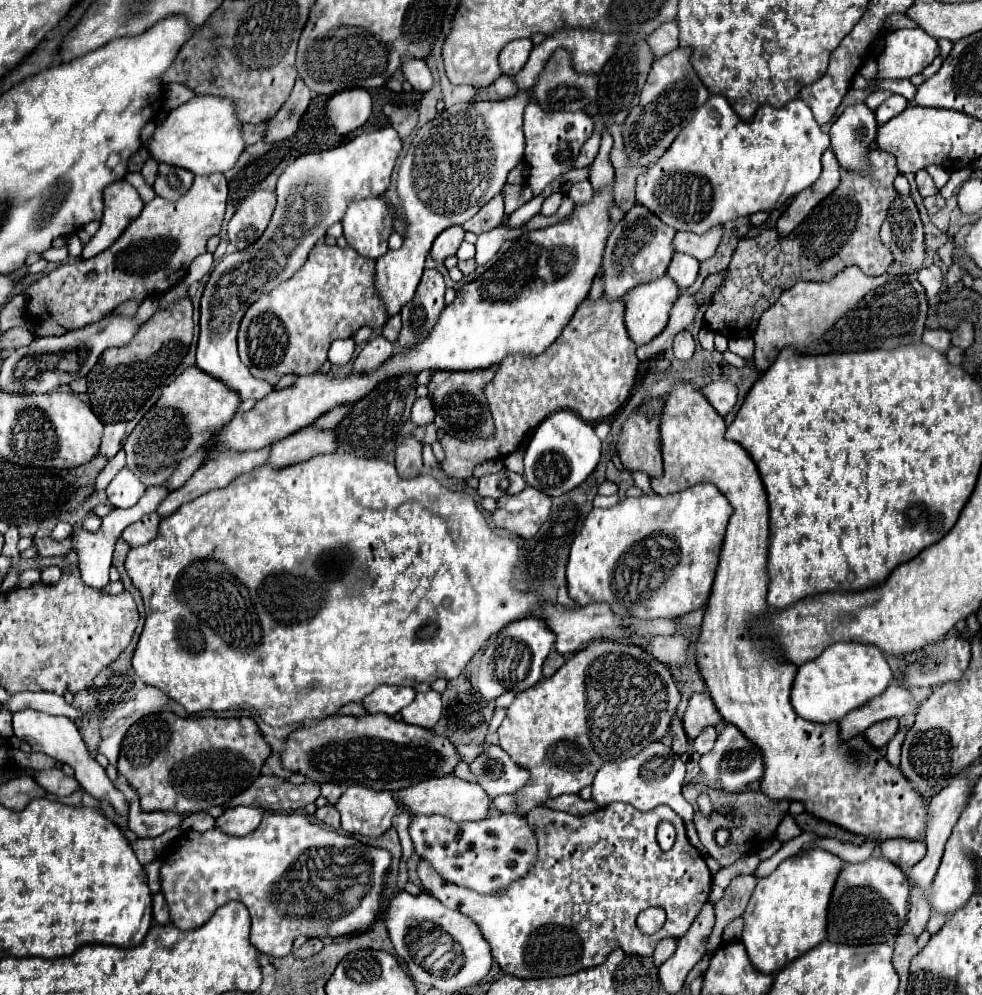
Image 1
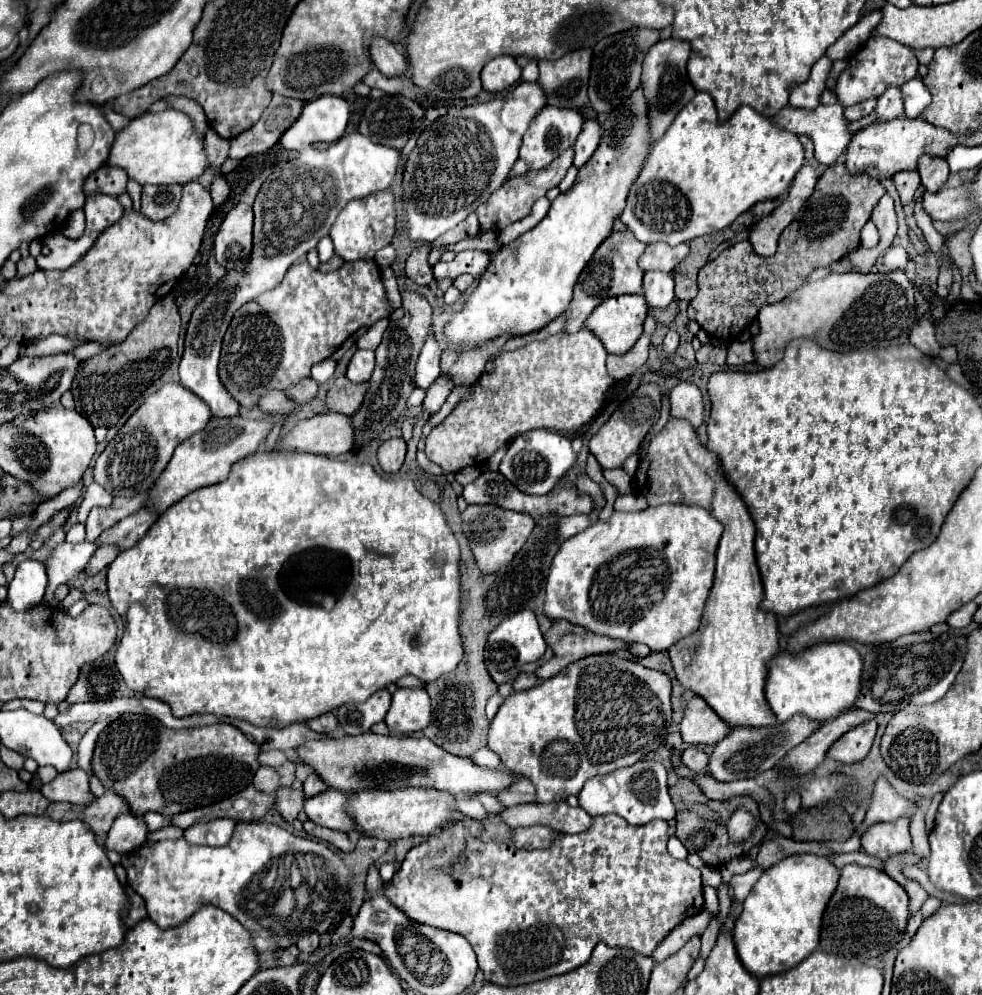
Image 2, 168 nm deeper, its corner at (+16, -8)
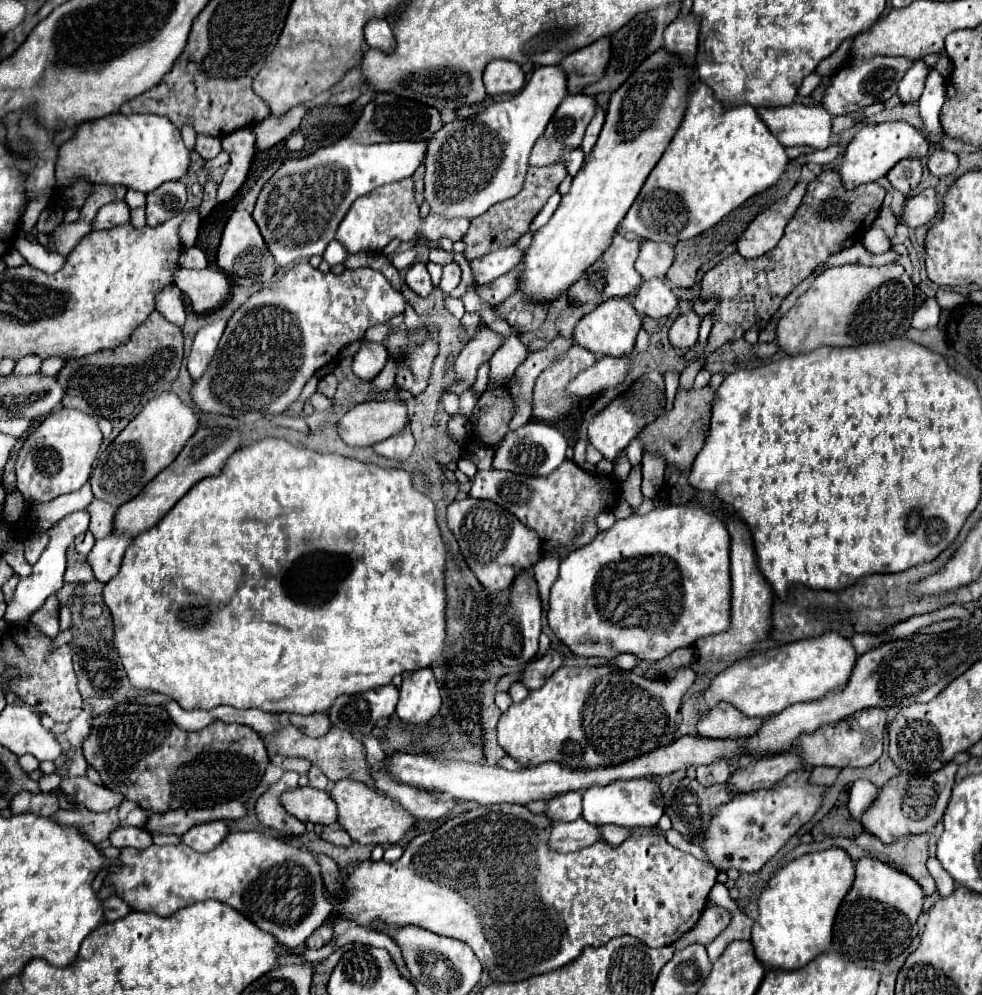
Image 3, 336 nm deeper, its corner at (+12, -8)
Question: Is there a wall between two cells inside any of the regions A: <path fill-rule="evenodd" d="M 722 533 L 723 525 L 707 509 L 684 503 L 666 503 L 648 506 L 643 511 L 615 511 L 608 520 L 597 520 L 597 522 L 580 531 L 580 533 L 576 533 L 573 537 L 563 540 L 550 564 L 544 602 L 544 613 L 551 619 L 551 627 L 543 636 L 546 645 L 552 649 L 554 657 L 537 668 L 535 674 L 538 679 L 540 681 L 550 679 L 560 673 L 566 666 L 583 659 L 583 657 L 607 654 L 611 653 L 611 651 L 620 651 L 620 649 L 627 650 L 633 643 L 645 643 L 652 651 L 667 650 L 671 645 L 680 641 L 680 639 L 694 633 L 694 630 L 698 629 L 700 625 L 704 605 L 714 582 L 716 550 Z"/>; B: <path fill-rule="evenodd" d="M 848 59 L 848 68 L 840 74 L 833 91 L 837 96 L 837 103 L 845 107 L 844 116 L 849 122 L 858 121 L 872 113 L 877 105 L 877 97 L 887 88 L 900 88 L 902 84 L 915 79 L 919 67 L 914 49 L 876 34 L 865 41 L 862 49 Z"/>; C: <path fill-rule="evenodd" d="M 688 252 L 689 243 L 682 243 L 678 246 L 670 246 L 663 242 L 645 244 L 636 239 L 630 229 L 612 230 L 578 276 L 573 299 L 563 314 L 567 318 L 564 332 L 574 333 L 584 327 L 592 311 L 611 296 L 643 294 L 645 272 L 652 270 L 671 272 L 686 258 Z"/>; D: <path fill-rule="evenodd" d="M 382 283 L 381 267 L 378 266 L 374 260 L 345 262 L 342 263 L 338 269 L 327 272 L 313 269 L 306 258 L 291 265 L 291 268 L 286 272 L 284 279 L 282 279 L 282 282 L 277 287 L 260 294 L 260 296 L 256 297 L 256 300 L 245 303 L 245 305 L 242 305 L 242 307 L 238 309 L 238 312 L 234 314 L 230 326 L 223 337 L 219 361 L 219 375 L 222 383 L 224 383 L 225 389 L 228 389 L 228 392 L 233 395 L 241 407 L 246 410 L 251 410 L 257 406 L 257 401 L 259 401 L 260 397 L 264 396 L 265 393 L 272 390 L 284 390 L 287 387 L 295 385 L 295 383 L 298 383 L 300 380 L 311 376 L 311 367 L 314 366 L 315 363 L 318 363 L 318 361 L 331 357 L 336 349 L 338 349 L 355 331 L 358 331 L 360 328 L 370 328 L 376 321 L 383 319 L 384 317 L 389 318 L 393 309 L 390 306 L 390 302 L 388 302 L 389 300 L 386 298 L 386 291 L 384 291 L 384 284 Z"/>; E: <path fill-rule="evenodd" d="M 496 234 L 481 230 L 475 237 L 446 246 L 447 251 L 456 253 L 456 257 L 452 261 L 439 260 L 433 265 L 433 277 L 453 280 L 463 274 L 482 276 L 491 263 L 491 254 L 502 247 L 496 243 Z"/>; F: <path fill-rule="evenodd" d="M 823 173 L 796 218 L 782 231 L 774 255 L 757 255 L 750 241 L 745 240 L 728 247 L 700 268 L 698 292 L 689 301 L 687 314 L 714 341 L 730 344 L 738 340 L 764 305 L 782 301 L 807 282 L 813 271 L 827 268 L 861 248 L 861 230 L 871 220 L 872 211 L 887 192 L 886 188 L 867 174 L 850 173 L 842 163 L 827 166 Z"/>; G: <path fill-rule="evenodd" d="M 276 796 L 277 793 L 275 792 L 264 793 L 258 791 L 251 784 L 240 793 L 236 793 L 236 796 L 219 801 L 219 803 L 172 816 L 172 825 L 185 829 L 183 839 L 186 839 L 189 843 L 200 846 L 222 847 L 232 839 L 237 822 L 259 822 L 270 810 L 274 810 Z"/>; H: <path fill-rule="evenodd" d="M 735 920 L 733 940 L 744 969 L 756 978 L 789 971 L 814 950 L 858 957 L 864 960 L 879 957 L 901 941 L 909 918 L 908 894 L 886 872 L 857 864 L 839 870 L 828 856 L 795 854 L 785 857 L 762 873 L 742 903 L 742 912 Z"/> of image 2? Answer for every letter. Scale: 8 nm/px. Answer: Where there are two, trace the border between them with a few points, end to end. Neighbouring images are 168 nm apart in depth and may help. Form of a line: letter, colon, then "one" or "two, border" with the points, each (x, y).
A: two, border (551, 620), (563, 618), (597, 634), (612, 636), (632, 643)
B: two, border (876, 98), (870, 97), (845, 108)
C: two, border (647, 244), (638, 259), (639, 266), (645, 271)
D: one
E: two, border (456, 253), (467, 249), (479, 249), (491, 253)
F: one
G: two, border (237, 821), (227, 817), (213, 818), (191, 824), (185, 830)
H: two, border (840, 870), (835, 888), (823, 910), (818, 948)

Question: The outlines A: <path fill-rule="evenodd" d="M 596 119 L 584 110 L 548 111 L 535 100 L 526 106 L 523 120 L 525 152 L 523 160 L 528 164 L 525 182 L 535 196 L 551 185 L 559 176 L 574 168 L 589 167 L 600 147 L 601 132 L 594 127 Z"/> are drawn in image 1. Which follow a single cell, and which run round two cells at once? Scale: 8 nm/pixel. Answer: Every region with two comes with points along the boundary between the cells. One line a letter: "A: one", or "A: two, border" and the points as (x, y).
A: two, border (597, 130), (581, 145), (574, 159), (575, 167)

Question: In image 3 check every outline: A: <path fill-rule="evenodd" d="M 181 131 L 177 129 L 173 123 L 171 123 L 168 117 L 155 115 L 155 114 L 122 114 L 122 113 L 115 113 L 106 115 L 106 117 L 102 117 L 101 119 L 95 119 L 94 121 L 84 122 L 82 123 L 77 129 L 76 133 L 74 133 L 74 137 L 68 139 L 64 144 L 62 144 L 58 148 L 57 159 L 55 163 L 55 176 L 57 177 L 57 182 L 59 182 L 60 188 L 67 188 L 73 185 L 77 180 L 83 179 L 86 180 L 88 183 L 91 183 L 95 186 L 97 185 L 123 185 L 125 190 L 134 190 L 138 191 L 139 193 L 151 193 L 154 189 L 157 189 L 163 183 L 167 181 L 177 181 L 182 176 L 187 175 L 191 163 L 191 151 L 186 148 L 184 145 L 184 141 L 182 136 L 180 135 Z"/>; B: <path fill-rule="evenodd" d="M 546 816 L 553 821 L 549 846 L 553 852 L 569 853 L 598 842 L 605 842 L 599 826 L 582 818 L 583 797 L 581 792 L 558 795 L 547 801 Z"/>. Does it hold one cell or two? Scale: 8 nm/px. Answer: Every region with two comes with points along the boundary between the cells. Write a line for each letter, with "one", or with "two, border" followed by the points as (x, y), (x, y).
A: one
B: two, border (581, 817), (579, 816), (571, 821), (553, 822)

